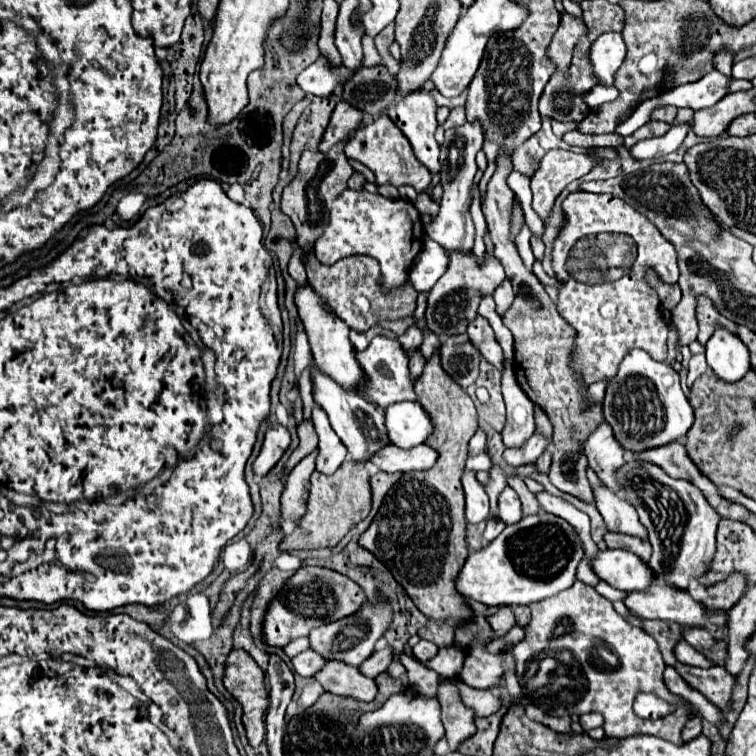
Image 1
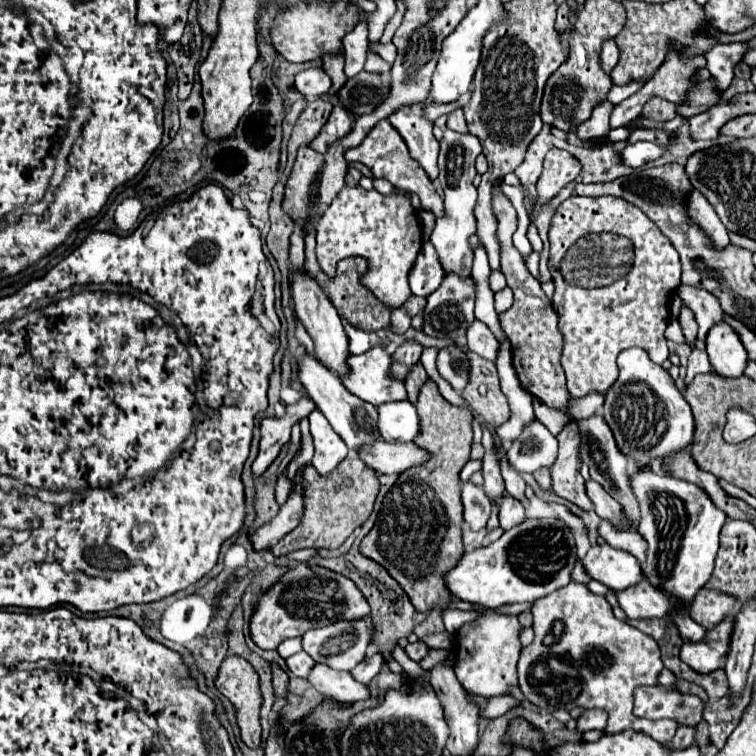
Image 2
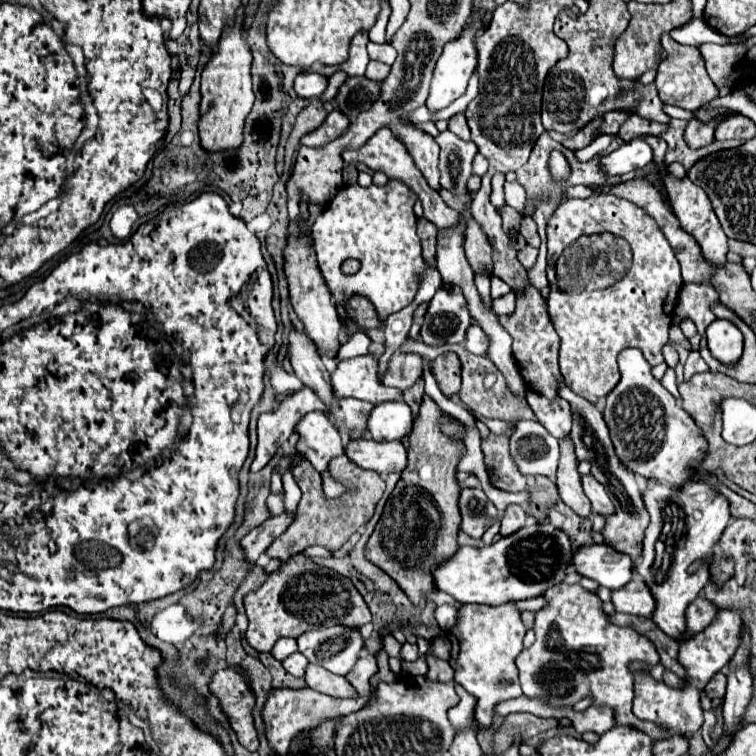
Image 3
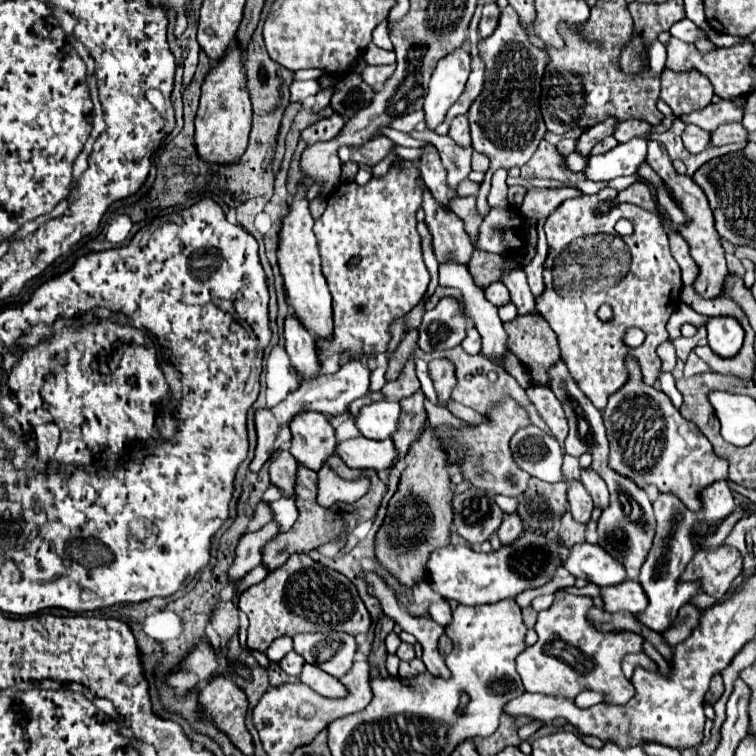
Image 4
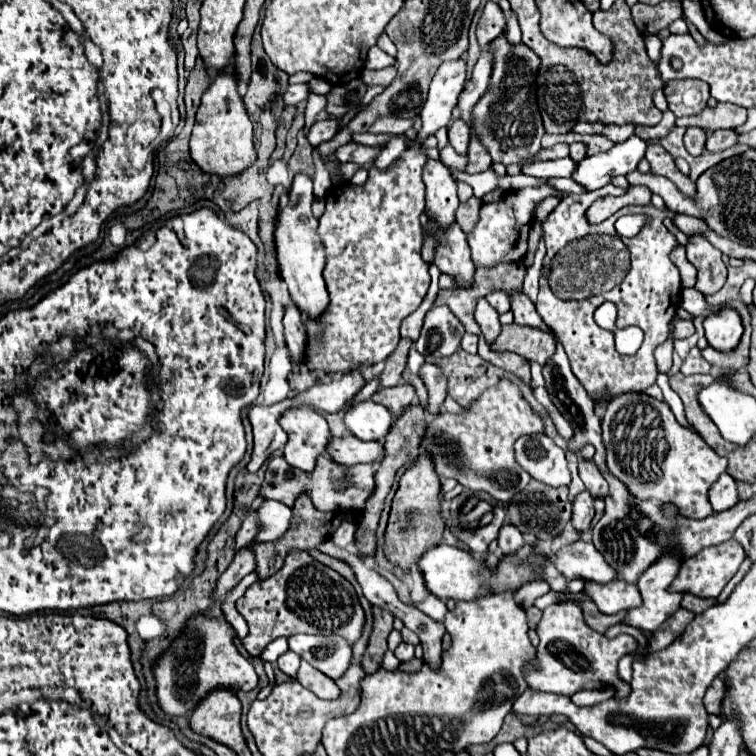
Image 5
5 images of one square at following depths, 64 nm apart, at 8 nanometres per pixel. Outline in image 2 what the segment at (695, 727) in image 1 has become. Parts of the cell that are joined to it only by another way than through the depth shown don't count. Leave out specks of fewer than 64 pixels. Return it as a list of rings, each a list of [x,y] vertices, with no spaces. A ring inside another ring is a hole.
[[[680,726],[674,740],[670,742],[672,748],[688,748],[694,742],[694,734],[696,734],[696,726]]]

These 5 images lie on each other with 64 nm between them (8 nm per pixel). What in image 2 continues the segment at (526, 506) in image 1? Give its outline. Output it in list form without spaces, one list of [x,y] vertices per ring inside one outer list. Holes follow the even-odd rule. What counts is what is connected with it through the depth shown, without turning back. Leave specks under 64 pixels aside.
[[[502,458],[500,460],[500,464],[502,464],[502,476],[504,476],[504,484],[506,484],[506,490],[514,496],[514,498],[518,498],[524,506],[528,506],[530,502],[528,502],[528,498],[524,496],[524,488],[526,488],[526,482],[522,480],[522,476],[508,464],[508,460],[506,458]]]

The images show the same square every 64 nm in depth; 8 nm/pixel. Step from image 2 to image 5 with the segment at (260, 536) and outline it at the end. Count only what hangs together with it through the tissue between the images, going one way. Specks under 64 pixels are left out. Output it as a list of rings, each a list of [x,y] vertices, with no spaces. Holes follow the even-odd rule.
[[[248,542],[246,546],[242,546],[232,564],[226,568],[226,572],[218,578],[218,584],[216,584],[216,592],[212,594],[212,598],[220,598],[220,594],[224,590],[230,590],[234,588],[246,574],[250,574],[254,568],[256,568],[256,560],[254,560],[254,544],[256,542]]]

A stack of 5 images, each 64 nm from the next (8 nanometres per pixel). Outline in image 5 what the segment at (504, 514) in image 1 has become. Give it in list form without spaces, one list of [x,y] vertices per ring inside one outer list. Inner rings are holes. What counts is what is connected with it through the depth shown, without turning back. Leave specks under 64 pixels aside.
[[[504,524],[502,528],[500,528],[500,534],[498,534],[498,546],[500,546],[500,550],[506,554],[506,552],[516,552],[520,546],[524,544],[524,540],[522,540],[522,532],[518,530],[518,526],[514,526],[514,524]]]

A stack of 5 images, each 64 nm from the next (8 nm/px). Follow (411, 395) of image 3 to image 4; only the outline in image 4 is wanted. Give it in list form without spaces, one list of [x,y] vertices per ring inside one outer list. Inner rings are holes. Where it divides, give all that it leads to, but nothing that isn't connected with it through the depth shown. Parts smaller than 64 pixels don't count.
[[[418,390],[412,396],[402,398],[400,404],[402,404],[402,428],[398,428],[398,432],[394,434],[394,446],[398,448],[398,456],[404,458],[410,448],[410,440],[418,436],[422,424],[426,422],[424,392]]]

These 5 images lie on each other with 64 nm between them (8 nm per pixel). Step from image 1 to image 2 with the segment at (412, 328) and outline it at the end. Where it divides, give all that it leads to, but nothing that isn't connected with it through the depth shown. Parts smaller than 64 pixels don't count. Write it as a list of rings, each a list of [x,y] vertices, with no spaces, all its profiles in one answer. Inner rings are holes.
[[[404,340],[396,348],[396,352],[394,352],[394,360],[398,360],[398,376],[406,378],[408,366],[414,364],[414,362],[418,362],[420,354],[422,354],[422,344],[420,342],[416,342],[416,340]]]

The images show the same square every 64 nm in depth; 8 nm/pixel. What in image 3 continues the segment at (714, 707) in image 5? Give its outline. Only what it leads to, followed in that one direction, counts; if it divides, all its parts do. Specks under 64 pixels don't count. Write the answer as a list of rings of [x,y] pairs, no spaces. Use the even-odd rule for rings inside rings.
[[[718,672],[718,674],[714,674],[714,678],[706,684],[706,696],[712,698],[712,700],[716,700],[716,698],[722,698],[724,692],[726,692],[726,676],[724,676],[724,672]]]

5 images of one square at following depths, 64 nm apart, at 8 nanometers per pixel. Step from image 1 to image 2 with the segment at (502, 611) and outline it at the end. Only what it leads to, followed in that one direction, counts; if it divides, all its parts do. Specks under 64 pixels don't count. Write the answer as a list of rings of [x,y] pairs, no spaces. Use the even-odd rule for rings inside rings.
[[[476,606],[476,610],[482,610],[484,614],[478,620],[464,624],[454,636],[454,652],[458,656],[456,666],[460,666],[456,668],[456,676],[470,694],[480,694],[480,696],[508,694],[508,686],[518,684],[516,662],[522,648],[518,640],[518,632],[522,626],[516,616],[496,614],[482,606]]]

